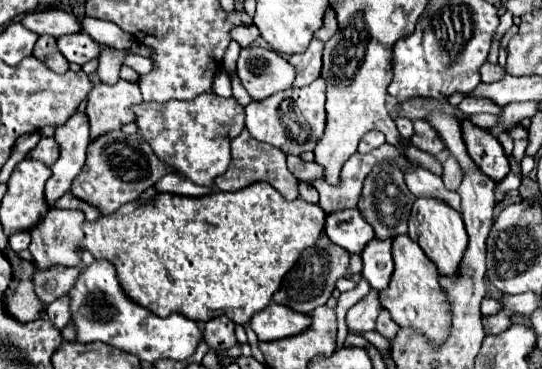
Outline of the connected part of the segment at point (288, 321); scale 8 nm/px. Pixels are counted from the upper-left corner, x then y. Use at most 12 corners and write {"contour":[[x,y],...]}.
{"contour":[[270,302],[250,328],[258,340],[280,340],[310,326],[310,316]]}

